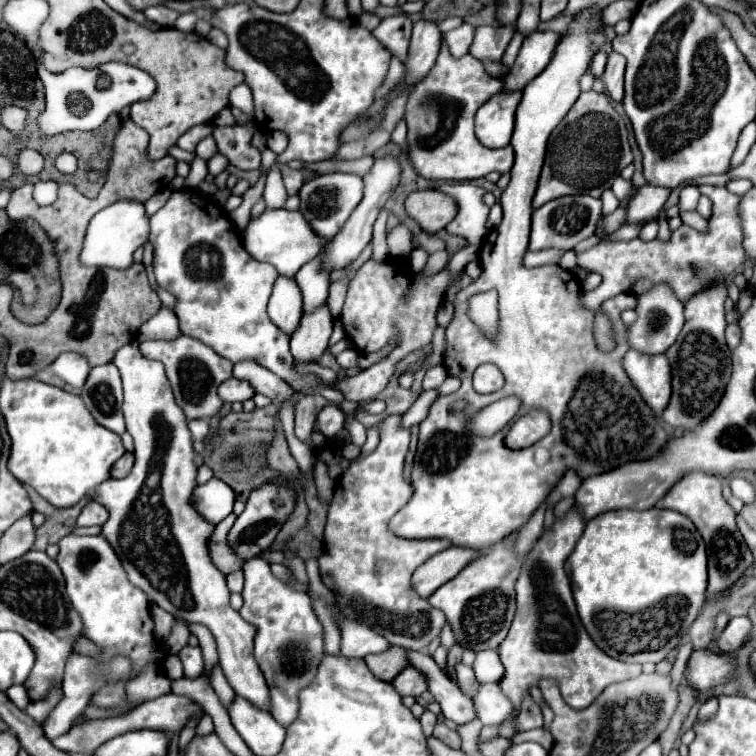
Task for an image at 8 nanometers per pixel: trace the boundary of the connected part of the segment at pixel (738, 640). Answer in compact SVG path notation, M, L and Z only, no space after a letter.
M743 616L743 618L731 618L729 624L727 624L727 628L717 636L715 642L719 644L721 650L733 652L733 650L741 648L747 642L749 630L751 630L751 622L749 622L747 616Z

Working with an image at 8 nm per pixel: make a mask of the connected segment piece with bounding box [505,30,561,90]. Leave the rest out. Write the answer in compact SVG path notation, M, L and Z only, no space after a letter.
M535 30L533 34L529 34L523 40L523 46L517 54L515 64L511 66L509 76L505 78L505 90L521 90L527 86L527 82L541 74L551 62L559 40L561 34L551 30Z

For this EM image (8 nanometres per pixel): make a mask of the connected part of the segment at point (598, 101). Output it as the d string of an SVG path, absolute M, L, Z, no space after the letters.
M593 90L581 92L569 114L549 136L547 156L533 198L533 208L567 194L589 194L599 198L617 176L617 166L623 152L631 152L623 118L615 112L605 94Z

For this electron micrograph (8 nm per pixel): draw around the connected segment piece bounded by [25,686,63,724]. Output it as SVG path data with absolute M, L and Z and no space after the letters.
M57 686L55 690L51 690L51 694L45 698L45 700L39 700L39 702L31 702L29 706L27 706L27 714L35 720L35 722L43 722L49 714L51 714L51 710L57 706L57 702L61 700L61 696L63 696L63 692L61 692L61 688Z

